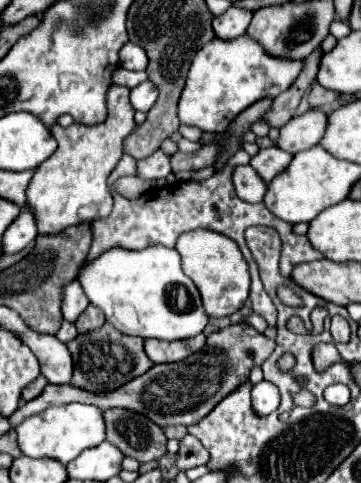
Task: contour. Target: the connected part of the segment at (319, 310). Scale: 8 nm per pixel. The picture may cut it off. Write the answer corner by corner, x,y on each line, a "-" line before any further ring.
319,306
312,311
310,318
313,324
312,329
313,334
319,334
320,332
322,332
324,319
326,318
327,315
328,312
325,306

